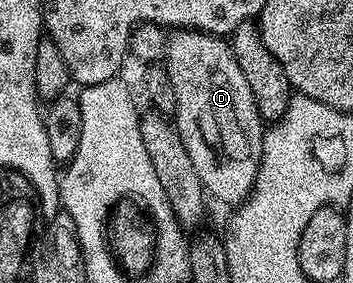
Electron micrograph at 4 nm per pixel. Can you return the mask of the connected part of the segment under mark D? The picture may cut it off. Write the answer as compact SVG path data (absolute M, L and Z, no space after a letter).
M175 29L166 40L164 65L172 80L172 92L176 92L172 118L180 140L192 159L192 168L196 168L196 176L200 176L203 191L211 199L214 197L222 202L241 204L256 180L262 155L264 123L258 115L252 88L248 88L248 80L244 80L244 72L240 72L240 64L236 64L229 41L213 34L203 34L201 30Z

